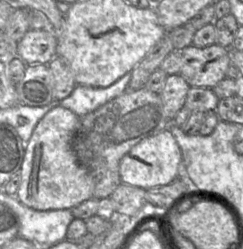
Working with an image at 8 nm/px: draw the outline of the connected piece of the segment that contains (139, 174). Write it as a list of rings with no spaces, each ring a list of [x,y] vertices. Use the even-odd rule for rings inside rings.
[[[165,128],[134,145],[120,160],[121,182],[143,189],[162,186],[182,175],[182,150],[174,135]]]

